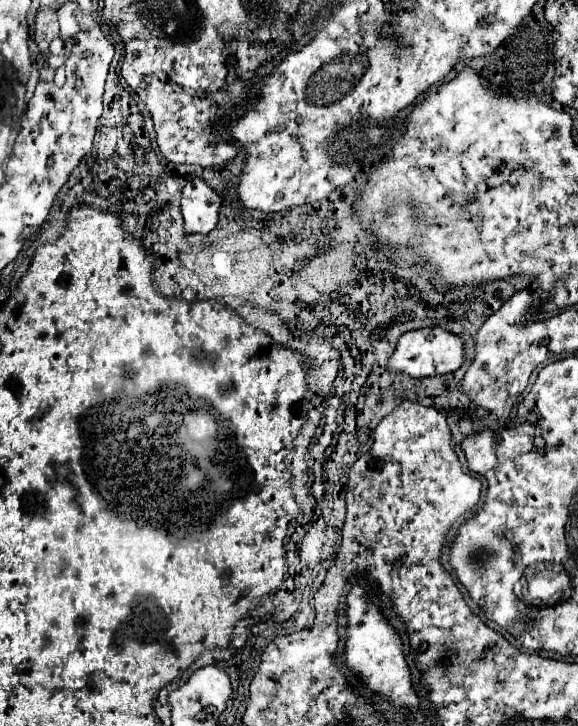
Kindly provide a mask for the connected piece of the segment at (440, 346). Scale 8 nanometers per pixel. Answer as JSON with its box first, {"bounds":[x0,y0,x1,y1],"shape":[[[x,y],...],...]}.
{"bounds":[389,327,465,379],"shape":[[[425,327],[425,329],[407,331],[405,335],[399,337],[397,349],[389,359],[389,369],[421,379],[421,377],[435,377],[435,375],[457,371],[463,365],[463,361],[465,361],[465,349],[461,337],[441,327]]]}

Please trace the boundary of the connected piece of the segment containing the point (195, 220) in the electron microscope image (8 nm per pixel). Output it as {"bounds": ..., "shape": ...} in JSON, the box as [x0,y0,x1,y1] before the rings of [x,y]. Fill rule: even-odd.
{"bounds":[181,177,221,235],"shape":[[[201,177],[187,181],[181,199],[181,211],[185,219],[185,233],[207,235],[219,221],[221,197]]]}

